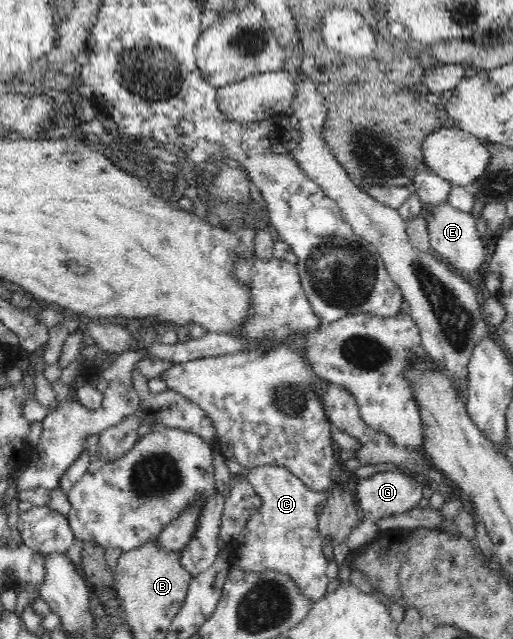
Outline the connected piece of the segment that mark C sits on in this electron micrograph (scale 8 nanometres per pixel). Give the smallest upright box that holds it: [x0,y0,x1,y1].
[229,465,338,604]

